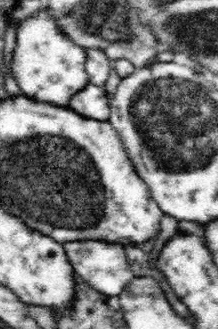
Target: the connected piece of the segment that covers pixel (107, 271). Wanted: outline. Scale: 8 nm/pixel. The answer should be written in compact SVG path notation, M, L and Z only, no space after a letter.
M78 240L64 243L72 269L82 275L90 286L110 297L120 296L135 276L120 242L104 240Z

